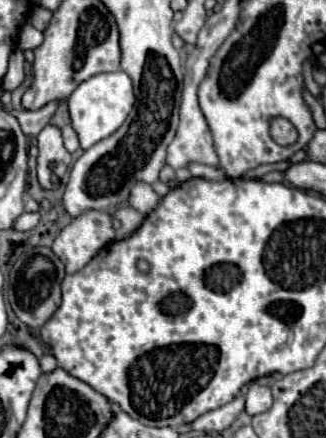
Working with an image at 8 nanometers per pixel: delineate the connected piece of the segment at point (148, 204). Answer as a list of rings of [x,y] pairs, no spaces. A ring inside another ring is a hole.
[[[135,184],[131,196],[129,196],[129,204],[139,210],[141,214],[149,214],[155,210],[155,206],[159,204],[159,196],[153,192],[153,188],[149,184]]]

